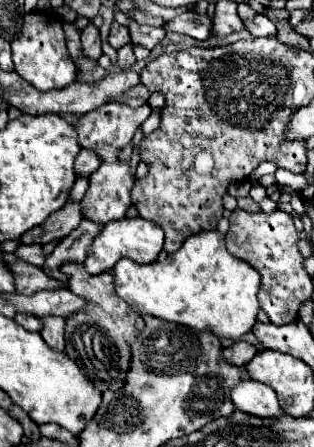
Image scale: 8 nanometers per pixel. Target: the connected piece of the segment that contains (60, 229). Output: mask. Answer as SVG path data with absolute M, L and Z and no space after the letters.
M70 201L68 205L64 205L63 209L58 209L56 213L52 213L52 217L48 217L48 223L44 221L44 225L38 225L36 229L24 233L24 237L20 241L26 243L26 245L34 245L34 243L46 245L54 239L66 237L70 231L80 225L82 219L84 219L82 203Z

